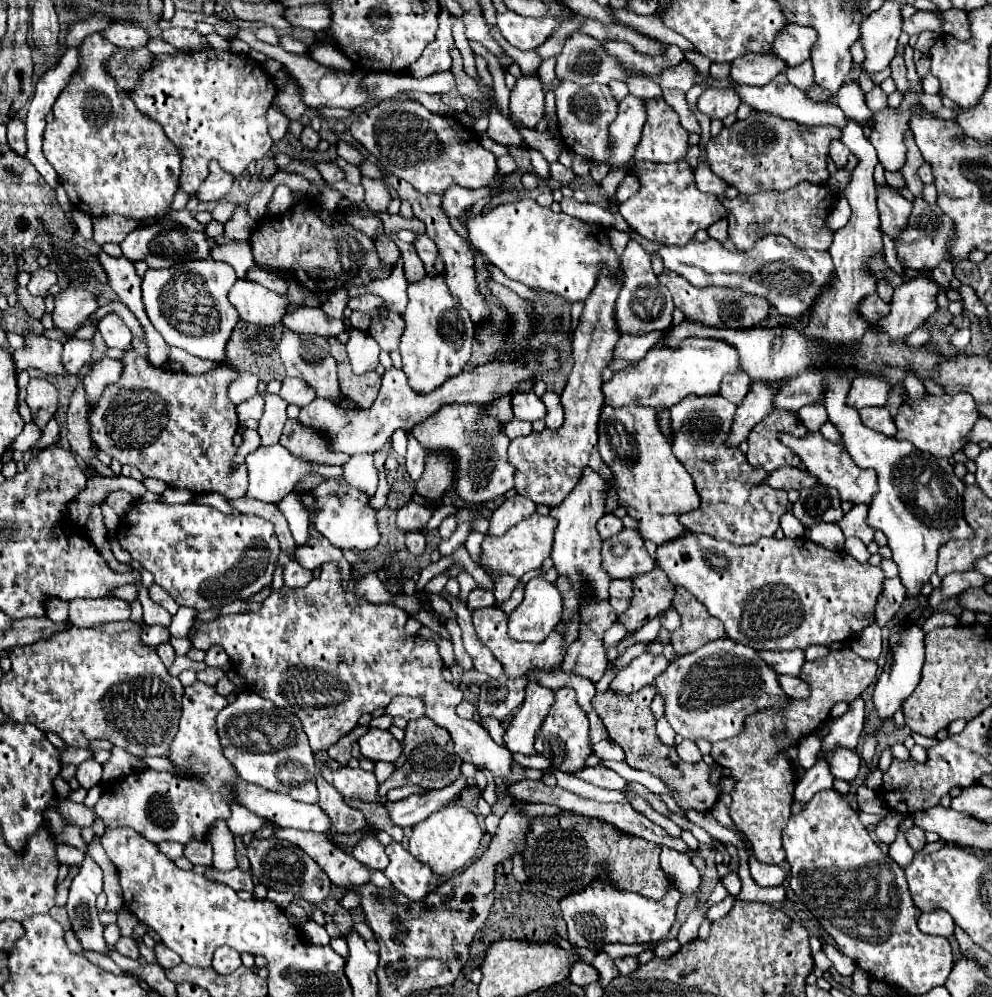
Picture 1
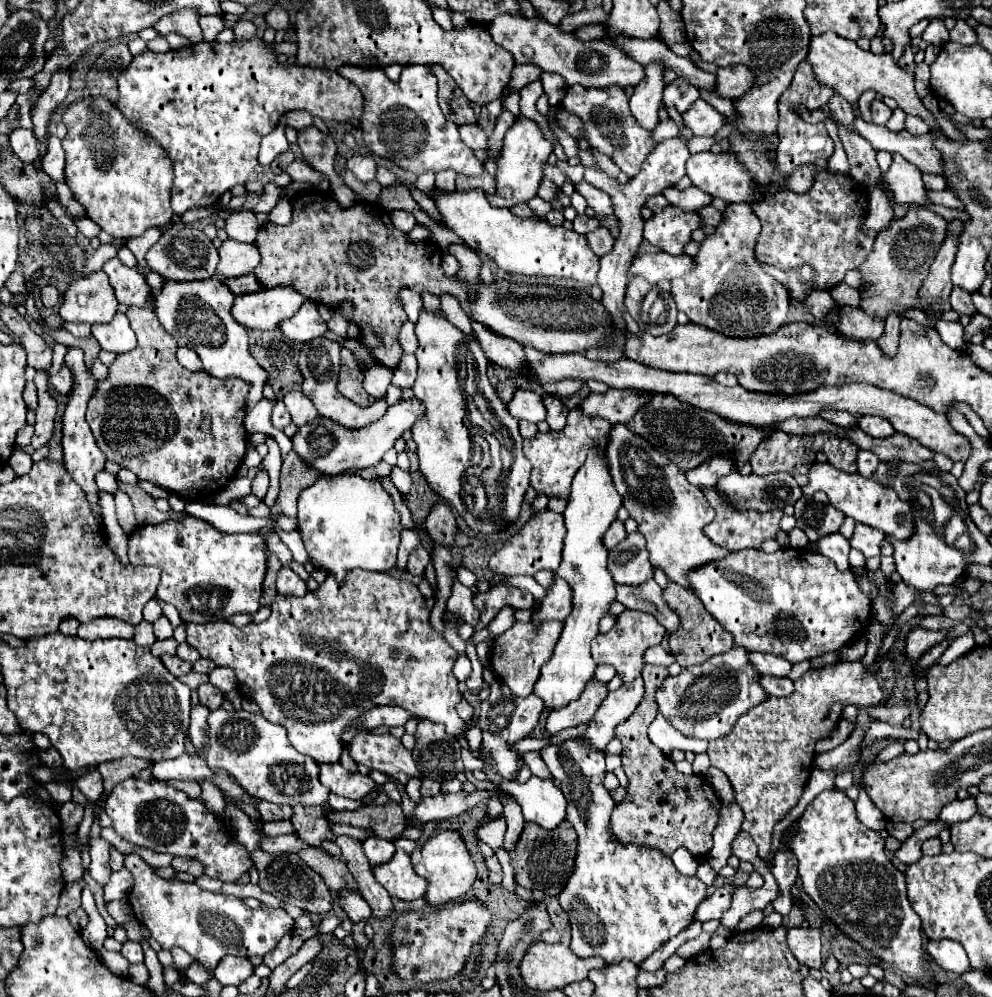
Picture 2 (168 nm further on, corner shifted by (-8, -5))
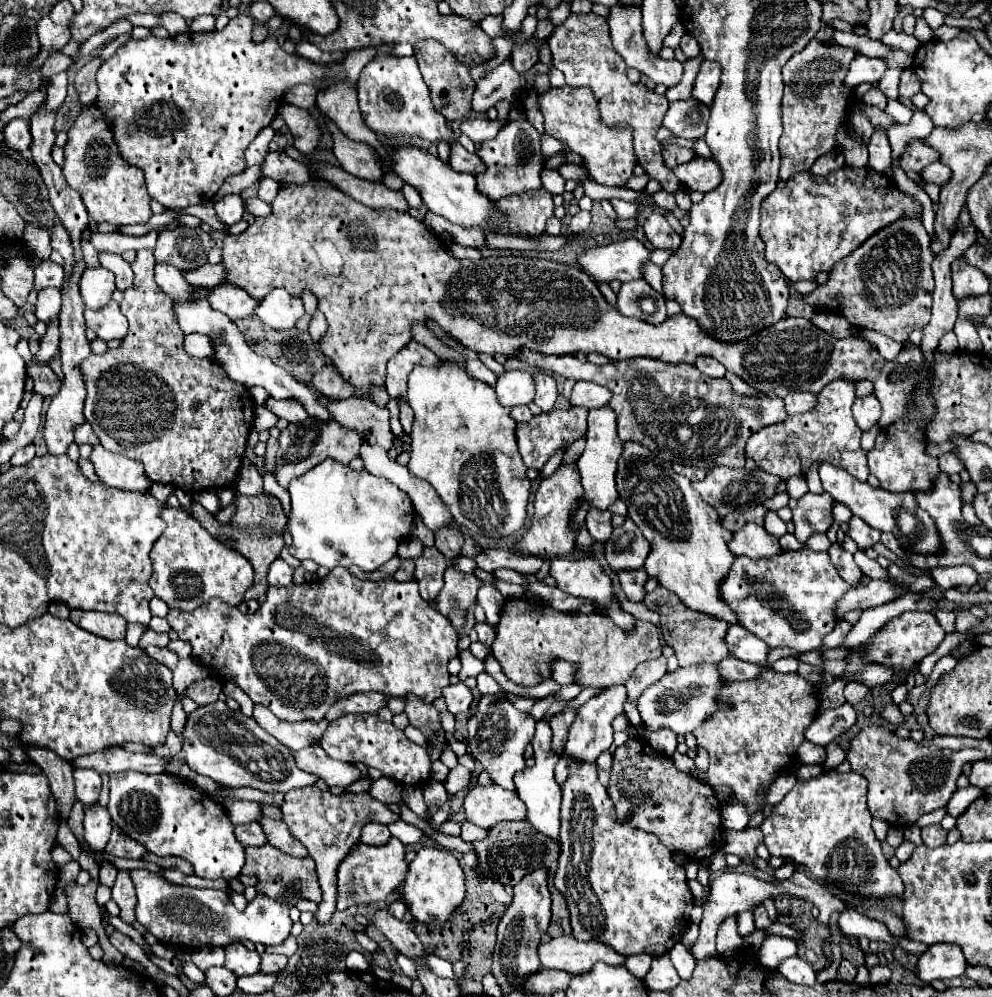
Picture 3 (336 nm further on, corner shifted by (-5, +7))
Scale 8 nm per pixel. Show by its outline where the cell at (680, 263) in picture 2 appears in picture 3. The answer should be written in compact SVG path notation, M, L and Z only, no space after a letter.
M627 238L585 250L577 258L577 264L595 284L609 284L611 280L627 282L641 278L641 264L647 260L649 250L645 244L637 238Z

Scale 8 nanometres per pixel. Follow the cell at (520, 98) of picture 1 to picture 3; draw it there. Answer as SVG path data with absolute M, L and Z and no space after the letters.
M525 120L525 126L503 126L499 134L493 140L487 140L477 150L477 156L485 162L487 170L483 174L477 174L477 190L485 194L489 200L497 202L505 196L537 190L541 188L541 170L543 170L543 154L541 154L541 142L539 132Z

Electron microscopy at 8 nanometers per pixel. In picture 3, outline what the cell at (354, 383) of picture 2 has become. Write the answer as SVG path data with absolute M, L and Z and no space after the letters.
M329 364L313 374L311 384L327 400L345 400L353 396L353 388L349 388L345 380L341 380L341 374Z

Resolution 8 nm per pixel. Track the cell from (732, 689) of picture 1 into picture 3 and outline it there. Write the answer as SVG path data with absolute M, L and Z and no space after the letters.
M697 664L693 668L679 668L673 674L665 674L657 684L645 688L645 692L637 700L637 710L641 722L649 730L667 728L675 734L687 734L713 712L715 696L721 690L721 680L717 680L717 666L715 664Z

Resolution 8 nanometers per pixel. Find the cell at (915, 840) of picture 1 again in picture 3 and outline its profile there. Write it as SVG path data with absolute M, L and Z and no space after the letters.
M931 824L921 828L921 836L923 836L923 844L929 848L937 848L943 846L947 840L947 830L943 830L941 824Z

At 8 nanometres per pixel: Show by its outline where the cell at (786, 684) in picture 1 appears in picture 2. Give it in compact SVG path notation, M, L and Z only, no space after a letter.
M764 676L764 678L760 678L760 684L764 684L764 690L770 696L790 696L794 692L794 682L790 678Z

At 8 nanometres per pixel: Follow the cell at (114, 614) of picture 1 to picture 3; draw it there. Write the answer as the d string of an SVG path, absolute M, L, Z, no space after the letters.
M71 610L71 620L81 626L83 630L97 634L107 640L125 638L127 622L121 620L117 614L103 614L103 612L87 612L87 610Z

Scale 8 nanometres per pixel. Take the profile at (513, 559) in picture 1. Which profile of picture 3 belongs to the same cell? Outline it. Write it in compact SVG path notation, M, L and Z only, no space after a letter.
M561 464L551 476L545 476L539 484L539 490L535 494L535 514L531 528L525 532L521 542L517 544L517 554L521 556L543 556L543 558L553 558L553 556L565 556L573 552L575 546L575 532L571 528L571 522L585 522L585 516L573 516L573 504L583 496L583 486L581 486L581 476L577 470L577 464Z

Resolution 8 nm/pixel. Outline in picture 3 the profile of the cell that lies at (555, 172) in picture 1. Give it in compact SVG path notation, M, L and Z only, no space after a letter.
M611 200L615 212L617 212L617 218L623 218L623 220L635 220L637 216L637 204L635 202L625 202L625 200Z

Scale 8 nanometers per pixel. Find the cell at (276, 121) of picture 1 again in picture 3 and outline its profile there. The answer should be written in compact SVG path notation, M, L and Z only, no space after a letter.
M269 126L269 128L263 128L257 138L247 146L245 150L245 168L251 168L251 166L261 166L267 152L269 152L269 142L273 138L275 130Z

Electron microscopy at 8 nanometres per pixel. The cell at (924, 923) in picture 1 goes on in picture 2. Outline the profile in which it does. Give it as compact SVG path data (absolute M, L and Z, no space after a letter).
M928 940L926 950L932 956L932 960L946 970L952 970L956 974L970 970L968 956L956 940Z

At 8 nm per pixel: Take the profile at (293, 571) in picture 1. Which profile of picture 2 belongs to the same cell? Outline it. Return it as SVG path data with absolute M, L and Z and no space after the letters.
M284 566L280 570L278 580L276 580L276 588L280 594L294 594L294 596L306 596L306 592L308 592L306 582L288 566Z

